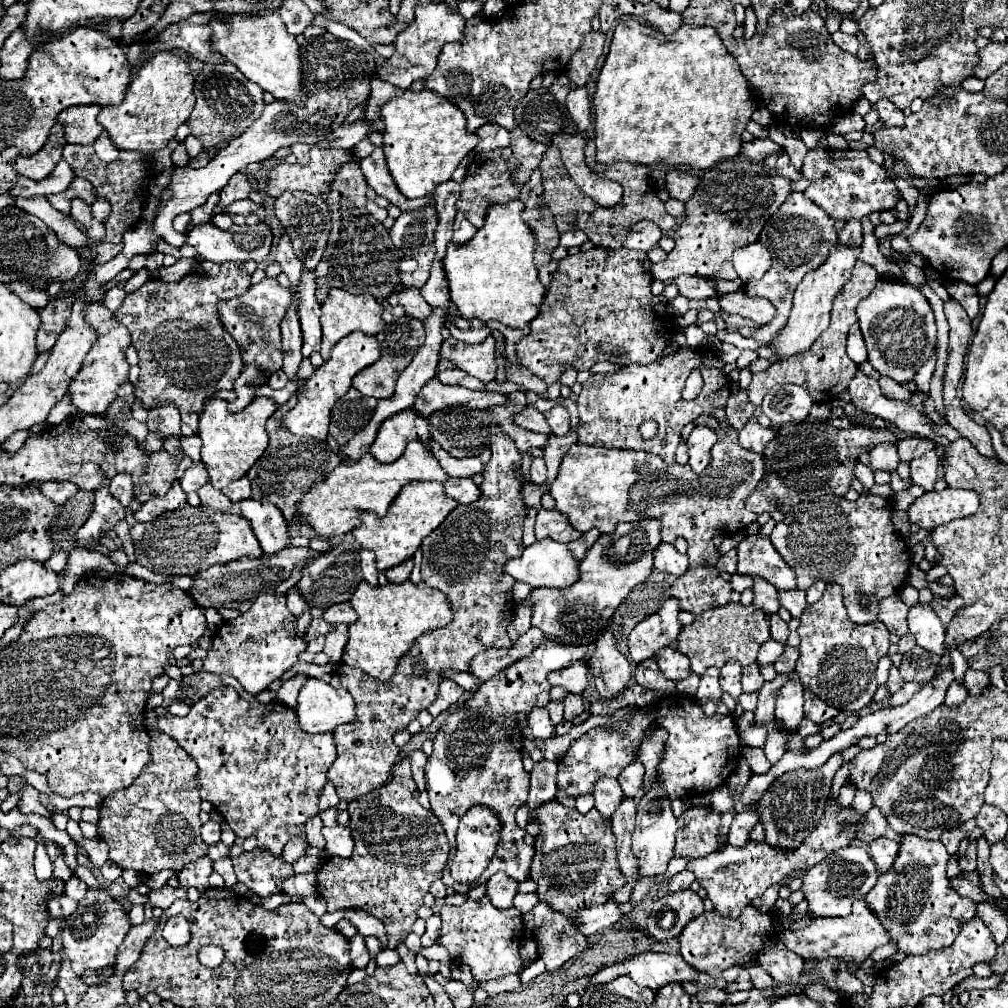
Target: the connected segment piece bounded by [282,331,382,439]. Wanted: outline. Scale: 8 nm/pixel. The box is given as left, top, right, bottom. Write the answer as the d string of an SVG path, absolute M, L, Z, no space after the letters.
M362 331L350 333L338 345L334 345L332 357L320 369L316 369L316 373L308 379L306 391L298 393L298 405L284 415L282 425L286 425L294 435L310 435L310 437L326 439L328 437L328 423L330 423L332 405L348 393L348 389L352 387L352 377L358 371L362 371L362 369L370 367L372 363L376 363L380 353L382 353L382 349L380 349L380 343L378 343L376 335L366 335Z

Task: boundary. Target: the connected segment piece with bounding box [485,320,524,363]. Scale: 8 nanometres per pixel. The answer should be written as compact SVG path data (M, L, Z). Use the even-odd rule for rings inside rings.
M495 320L487 321L485 324L492 330L496 329L502 333L503 337L505 337L505 353L508 361L518 363L515 345L524 337L523 331L506 327Z

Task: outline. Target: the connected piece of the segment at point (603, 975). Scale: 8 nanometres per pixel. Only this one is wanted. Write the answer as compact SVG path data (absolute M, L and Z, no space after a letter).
M640 953L624 963L606 966L590 978L589 985L603 985L614 977L628 975L636 985L658 991L660 987L674 981L694 981L698 977L698 969L688 965L680 955L668 953Z

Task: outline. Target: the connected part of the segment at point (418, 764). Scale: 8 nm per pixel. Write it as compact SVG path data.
M414 751L414 753L410 755L410 761L412 761L412 775L414 775L414 781L418 783L418 789L424 791L424 789L426 789L426 781L424 781L426 755L424 755L424 751Z

